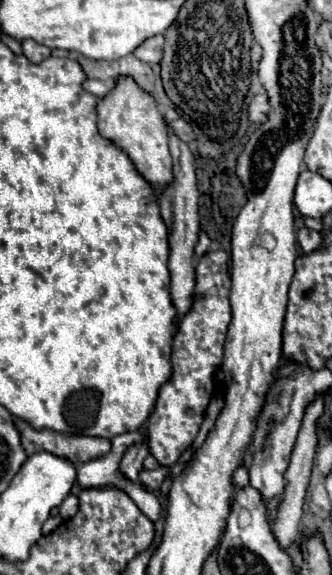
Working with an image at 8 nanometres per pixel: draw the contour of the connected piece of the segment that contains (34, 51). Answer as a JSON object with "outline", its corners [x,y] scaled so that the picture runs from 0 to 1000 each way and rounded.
{"outline":[[[72,70],[72,73],[66,73],[66,90],[72,90],[72,97],[78,97],[90,108],[102,108],[102,111],[120,111],[127,104],[151,101],[151,83],[133,80],[133,77],[114,77],[114,73],[102,73],[102,70]]]}

